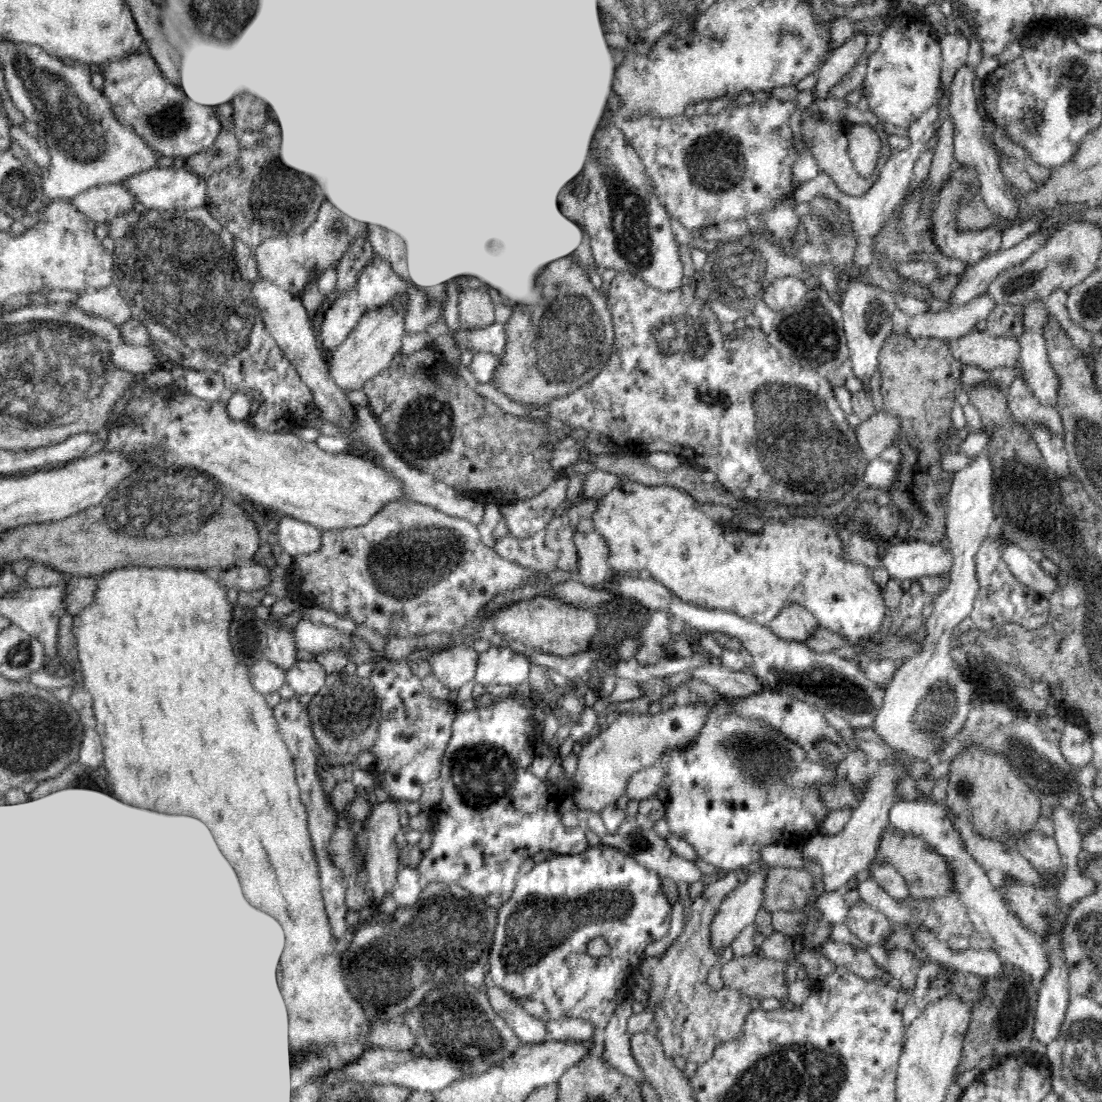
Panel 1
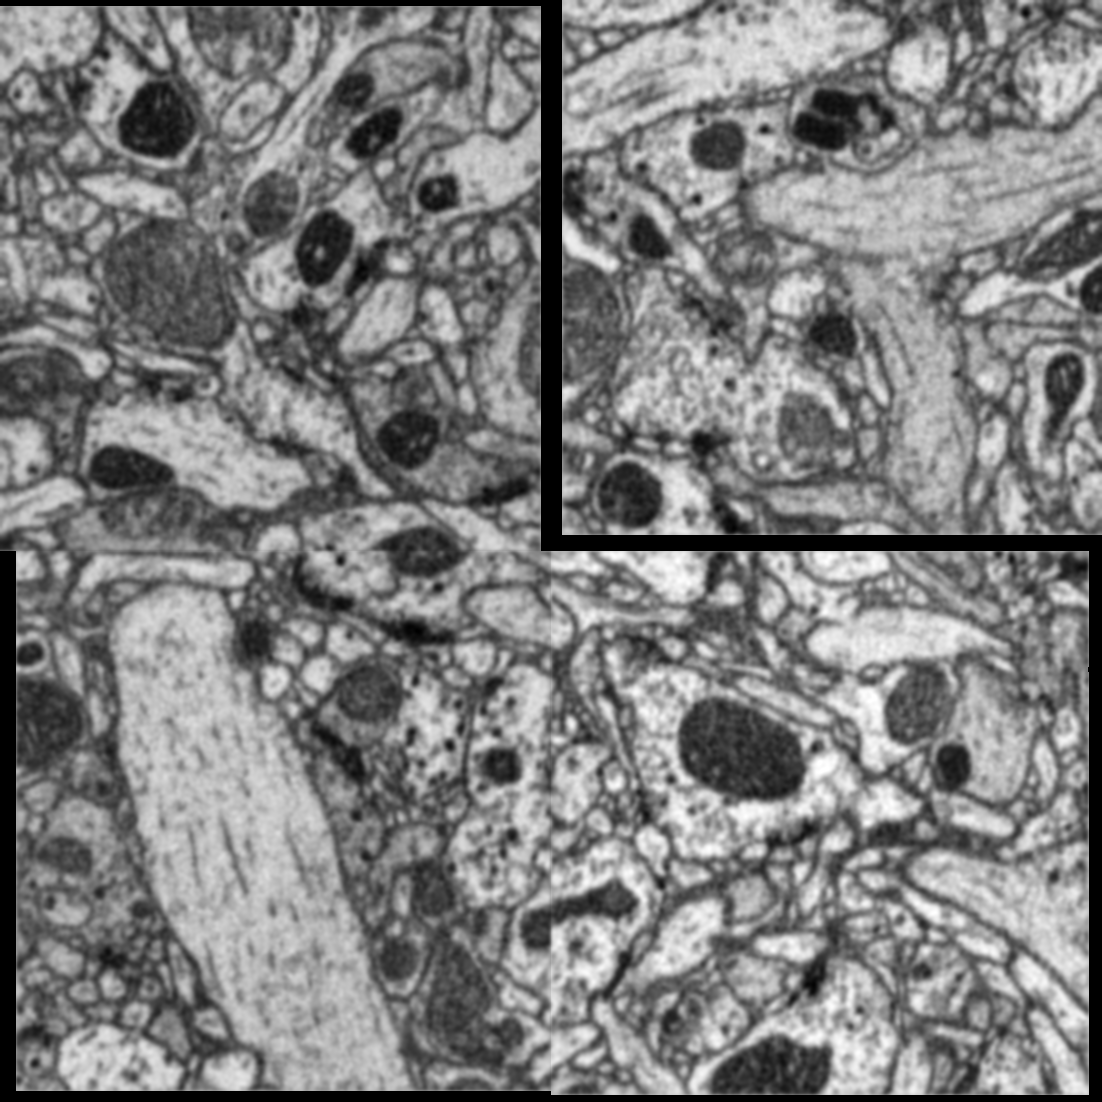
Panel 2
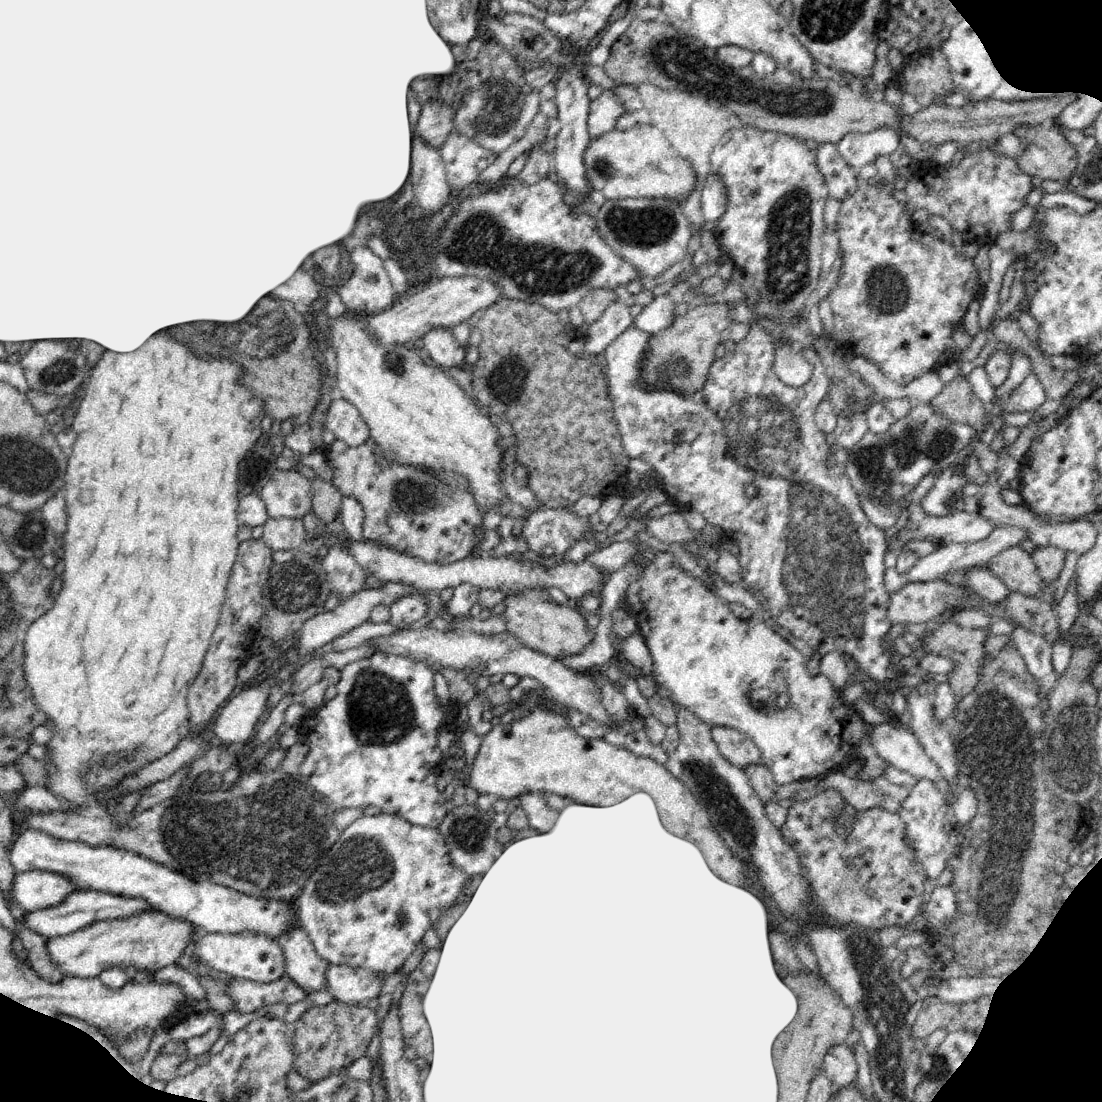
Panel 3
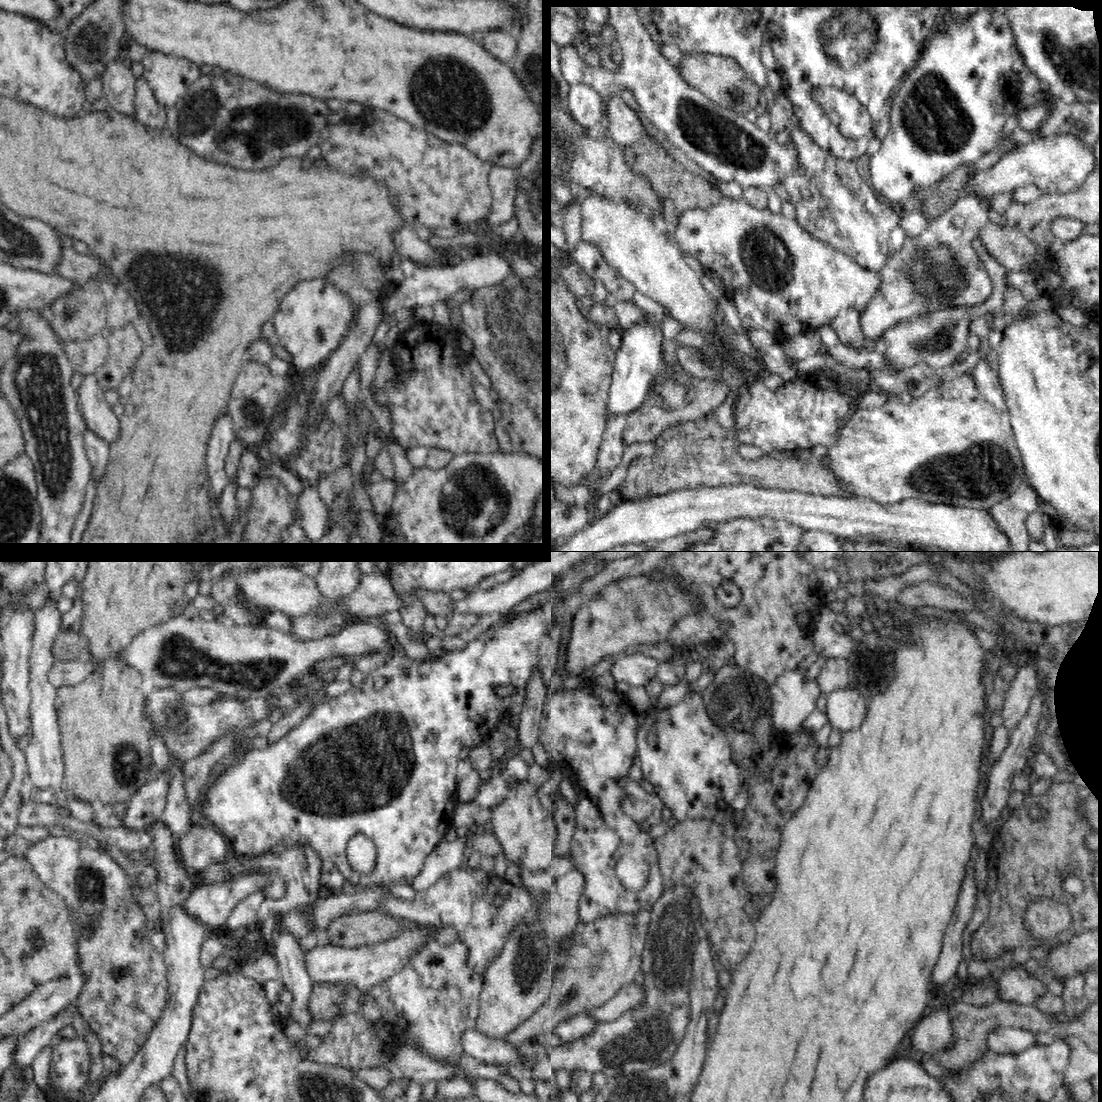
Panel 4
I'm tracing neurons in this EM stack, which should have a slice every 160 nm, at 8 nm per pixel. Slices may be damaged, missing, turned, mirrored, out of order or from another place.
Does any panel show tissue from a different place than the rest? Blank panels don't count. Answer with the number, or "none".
none

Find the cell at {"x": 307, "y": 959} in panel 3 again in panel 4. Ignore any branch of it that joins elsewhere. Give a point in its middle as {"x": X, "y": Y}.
{"x": 630, "y": 996}

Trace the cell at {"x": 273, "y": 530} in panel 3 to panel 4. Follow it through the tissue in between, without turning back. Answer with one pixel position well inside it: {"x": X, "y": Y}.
{"x": 794, "y": 696}

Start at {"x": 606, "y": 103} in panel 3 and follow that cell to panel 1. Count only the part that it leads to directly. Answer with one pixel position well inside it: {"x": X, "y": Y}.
{"x": 290, "y": 261}

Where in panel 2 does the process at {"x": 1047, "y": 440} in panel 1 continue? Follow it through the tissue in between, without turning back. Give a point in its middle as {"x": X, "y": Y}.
{"x": 1095, "y": 504}

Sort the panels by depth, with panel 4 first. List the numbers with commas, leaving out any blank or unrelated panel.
4, 2, 1, 3

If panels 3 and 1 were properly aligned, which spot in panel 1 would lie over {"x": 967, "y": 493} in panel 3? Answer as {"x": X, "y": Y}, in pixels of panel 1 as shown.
{"x": 886, "y": 297}

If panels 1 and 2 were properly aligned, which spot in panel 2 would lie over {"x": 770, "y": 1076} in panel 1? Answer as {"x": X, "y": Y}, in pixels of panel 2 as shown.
{"x": 756, "y": 1069}

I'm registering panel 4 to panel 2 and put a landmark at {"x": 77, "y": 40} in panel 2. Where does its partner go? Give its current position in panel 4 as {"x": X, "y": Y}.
{"x": 1010, "y": 40}

